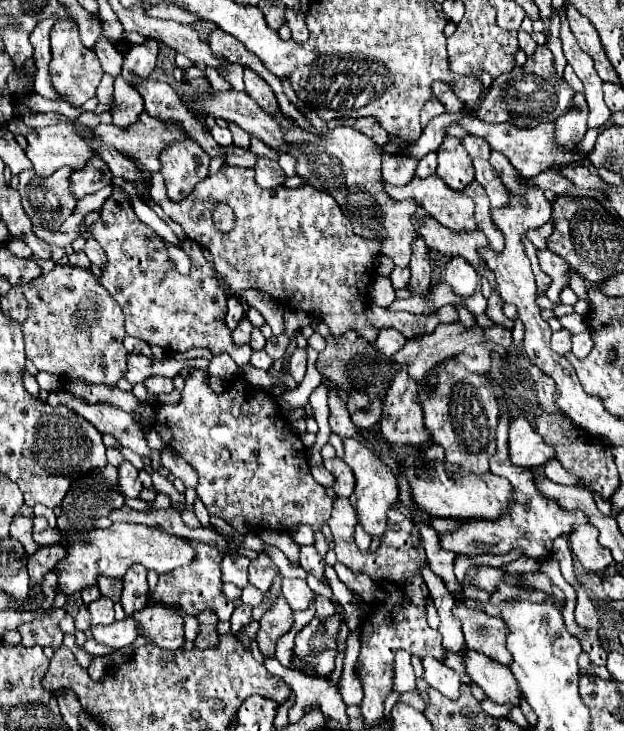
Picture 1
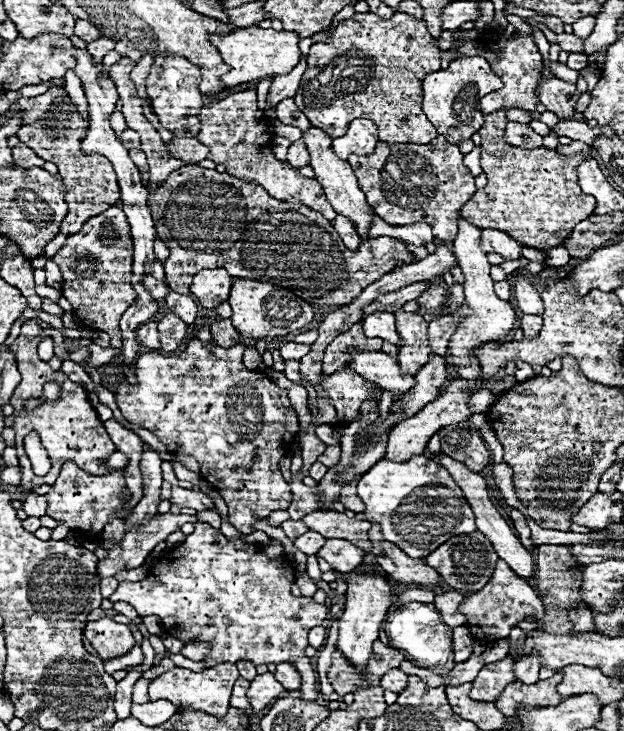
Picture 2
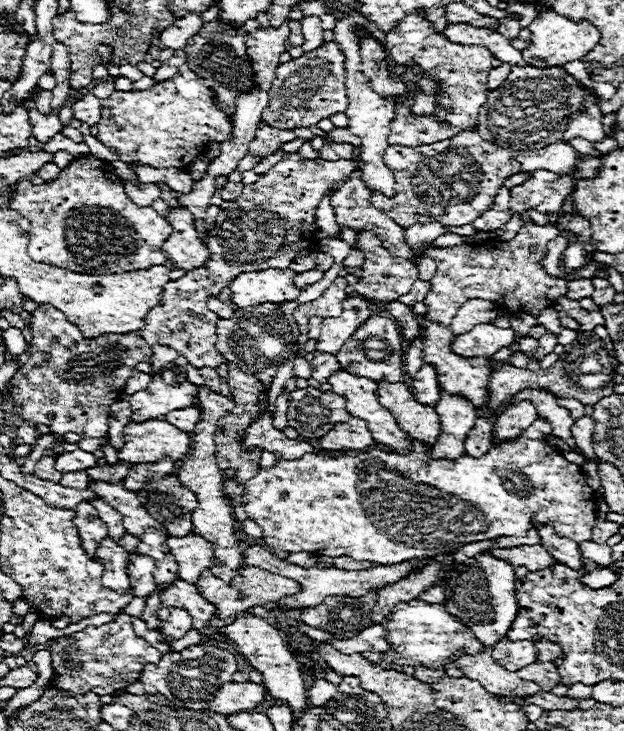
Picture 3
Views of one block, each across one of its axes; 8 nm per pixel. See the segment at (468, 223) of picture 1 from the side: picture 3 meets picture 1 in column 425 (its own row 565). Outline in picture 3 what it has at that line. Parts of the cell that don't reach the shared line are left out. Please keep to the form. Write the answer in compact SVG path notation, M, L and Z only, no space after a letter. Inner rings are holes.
M194 532L186 536L170 536L168 546L178 564L178 576L188 584L196 584L200 572L214 562L212 544Z

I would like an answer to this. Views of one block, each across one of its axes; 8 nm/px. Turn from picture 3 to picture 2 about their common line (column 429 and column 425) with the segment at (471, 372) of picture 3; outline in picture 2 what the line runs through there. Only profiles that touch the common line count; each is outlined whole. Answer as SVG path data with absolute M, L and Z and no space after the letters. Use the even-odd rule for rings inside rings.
M396 310L396 328L402 338L402 346L398 350L398 362L404 372L416 374L422 364L430 358L428 346L428 322L418 312Z

